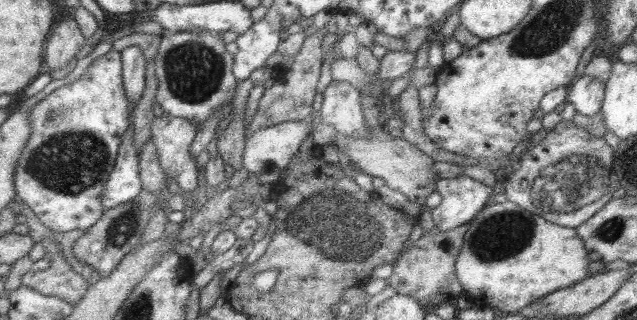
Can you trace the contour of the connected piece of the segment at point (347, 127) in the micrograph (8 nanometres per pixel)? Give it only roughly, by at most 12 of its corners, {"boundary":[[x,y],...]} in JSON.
{"boundary":[[331,80],[322,92],[321,123],[337,135],[370,136],[357,88]]}

